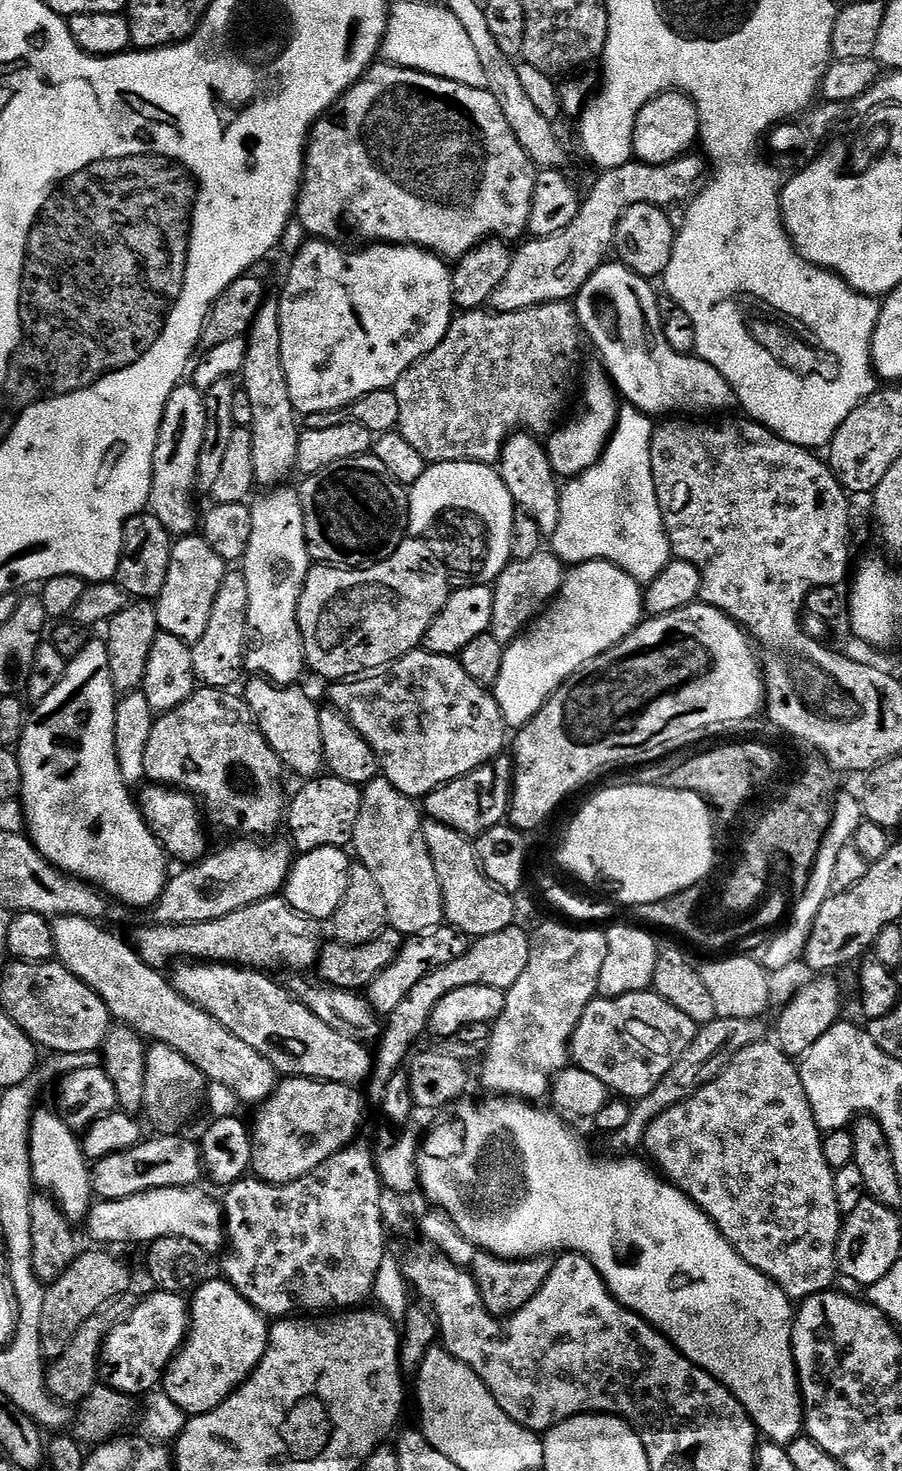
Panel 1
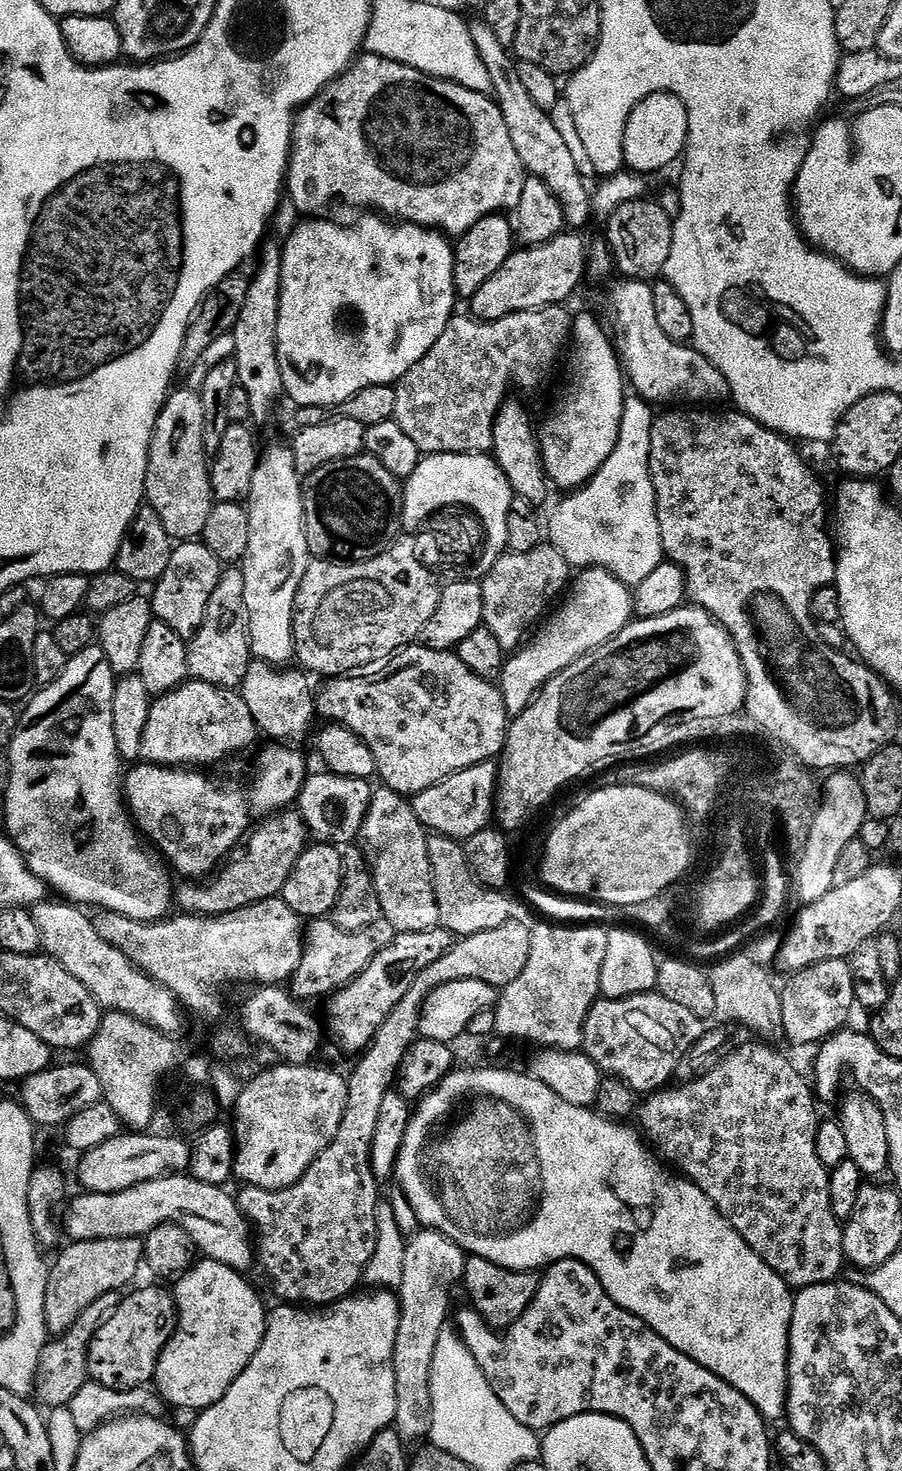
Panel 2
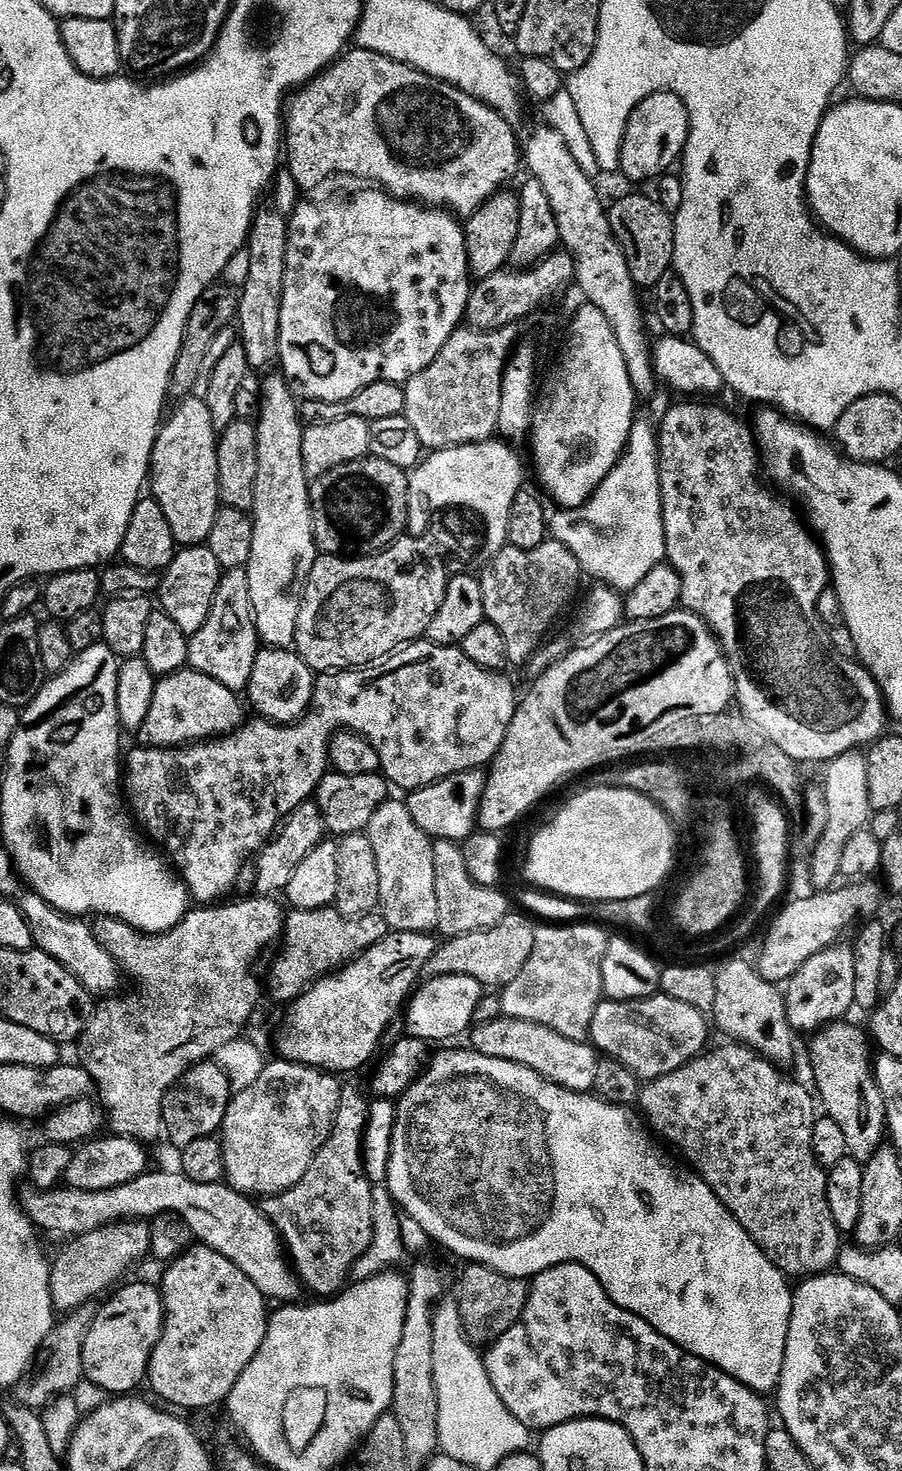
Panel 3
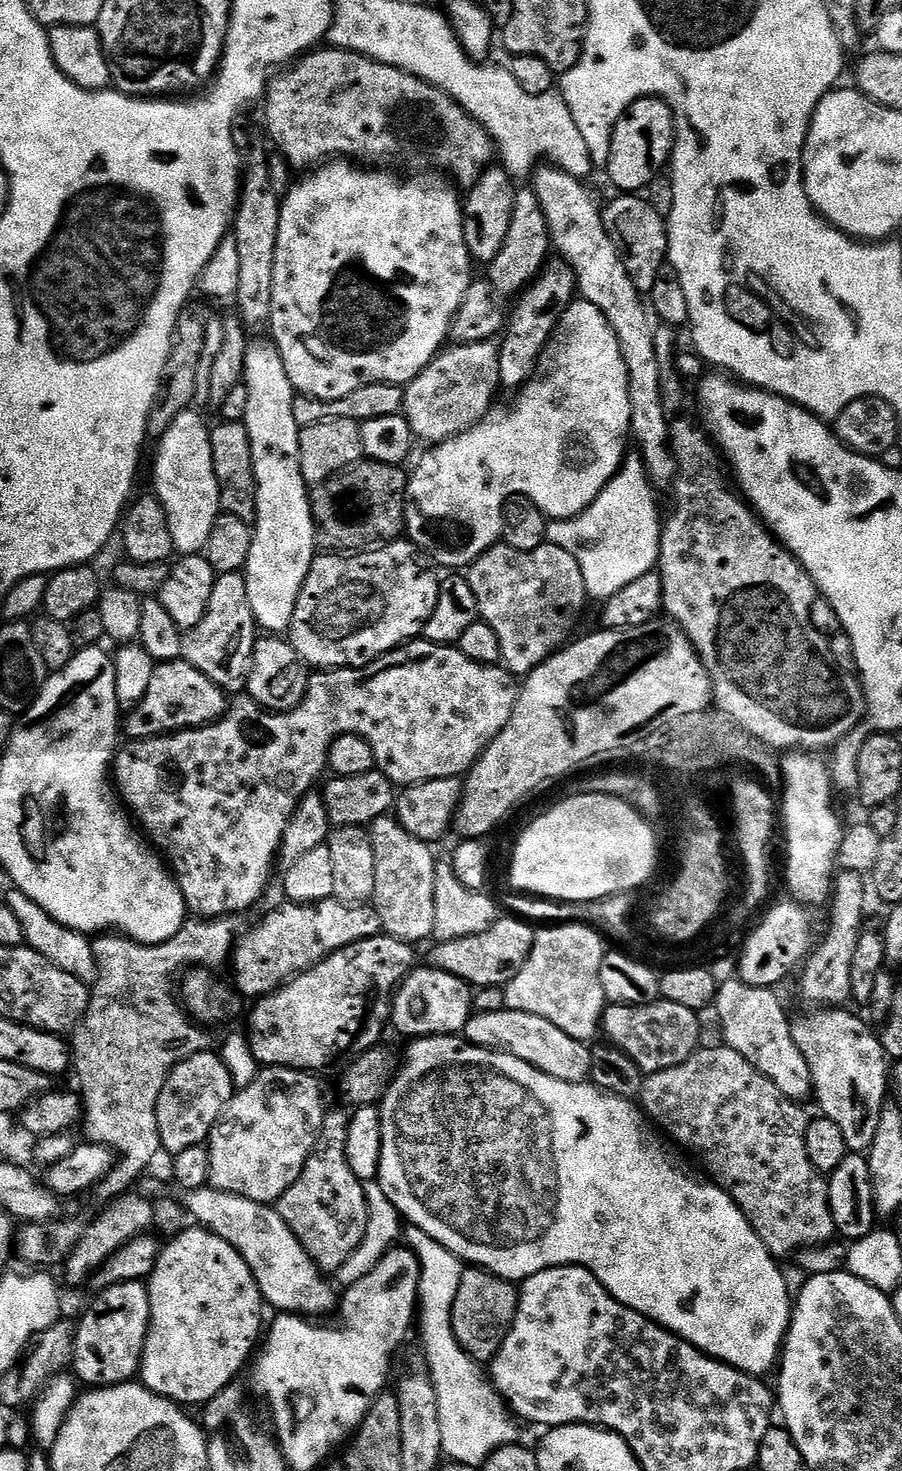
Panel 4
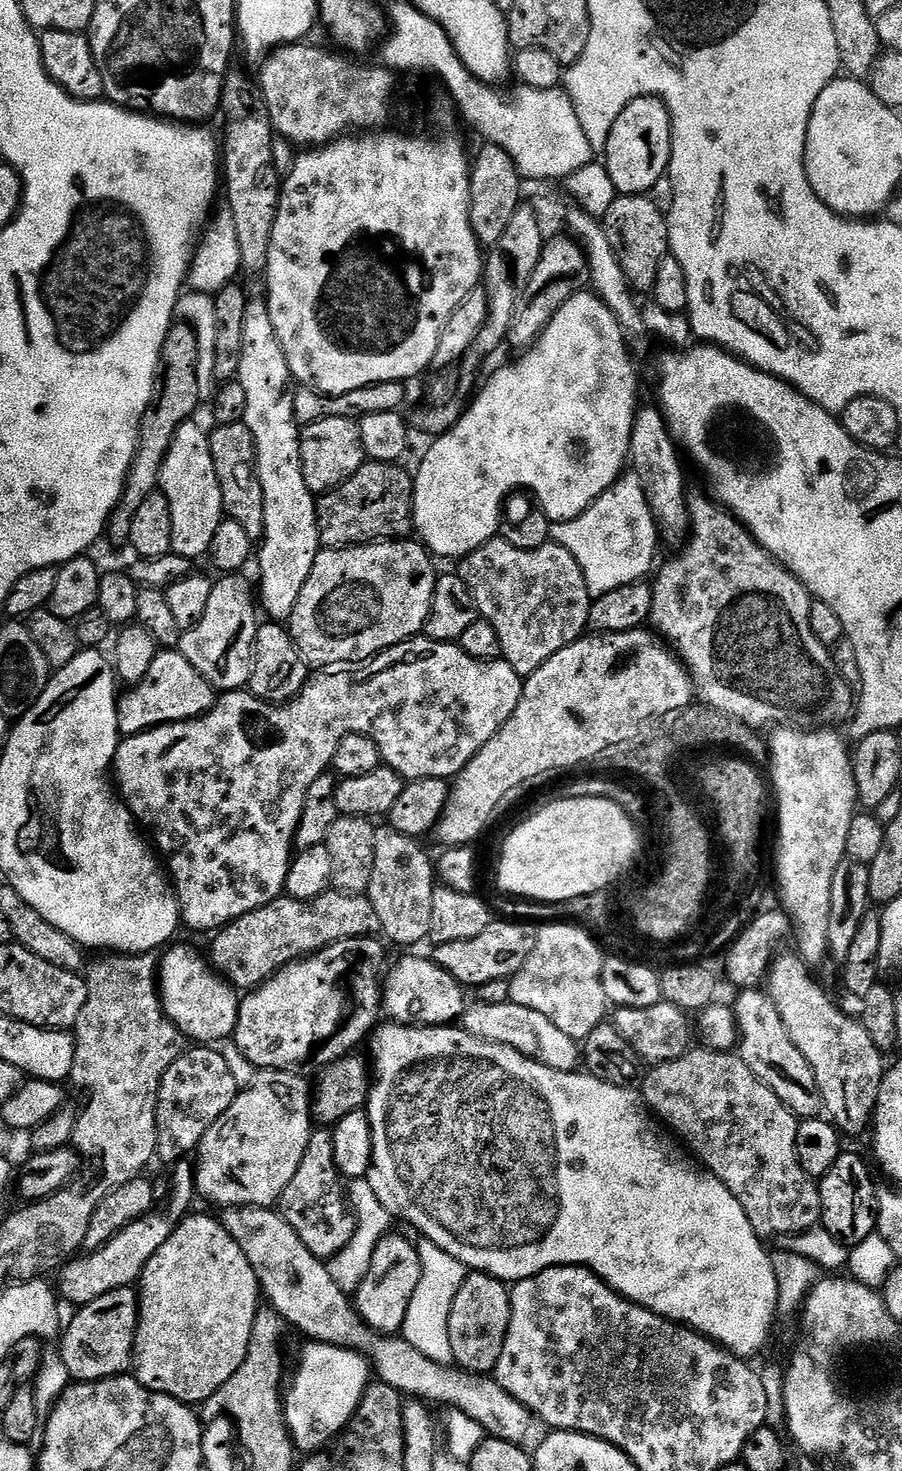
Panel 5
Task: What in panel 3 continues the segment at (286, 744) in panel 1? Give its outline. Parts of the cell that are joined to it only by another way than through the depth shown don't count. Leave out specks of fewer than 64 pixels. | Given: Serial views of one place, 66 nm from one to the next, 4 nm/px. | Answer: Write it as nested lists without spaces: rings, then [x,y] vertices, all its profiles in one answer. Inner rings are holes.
[[[261,647],[254,658],[254,670],[250,670],[250,682],[246,689],[247,703],[257,708],[259,715],[274,724],[295,724],[307,714],[316,689],[317,673],[300,657],[299,652],[286,648]]]

